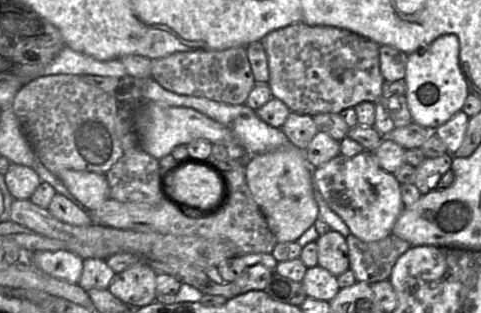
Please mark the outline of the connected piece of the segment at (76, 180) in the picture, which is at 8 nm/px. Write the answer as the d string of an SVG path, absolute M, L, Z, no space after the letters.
M64 169L57 177L69 193L87 211L97 209L109 199L109 185L104 174Z

